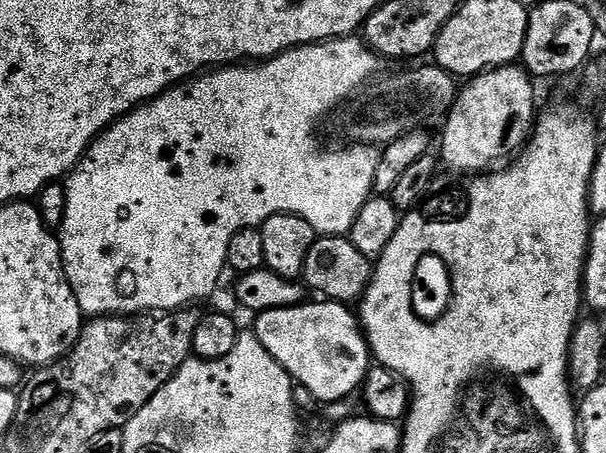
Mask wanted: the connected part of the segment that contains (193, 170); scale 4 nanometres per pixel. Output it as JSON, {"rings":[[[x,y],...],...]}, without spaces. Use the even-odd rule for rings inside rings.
{"rings":[[[357,36],[330,38],[327,42],[296,46],[294,50],[284,50],[283,53],[260,64],[234,64],[186,80],[156,98],[149,99],[136,110],[130,110],[125,117],[118,118],[104,134],[94,138],[92,146],[85,152],[85,157],[73,167],[64,183],[65,215],[59,227],[61,265],[69,287],[73,290],[73,296],[81,306],[82,315],[132,316],[142,312],[176,312],[192,307],[197,304],[193,302],[207,297],[216,288],[221,273],[226,273],[233,237],[240,230],[260,227],[262,222],[276,214],[299,216],[307,220],[313,231],[321,236],[348,235],[355,224],[355,216],[359,216],[363,204],[371,197],[378,151],[364,144],[349,144],[346,150],[320,150],[313,139],[313,133],[317,130],[317,121],[328,110],[335,109],[345,97],[348,99],[354,92],[360,91],[378,73],[377,62],[379,63],[378,55]],[[187,220],[193,220],[193,234],[174,234],[174,226],[183,226]]]}

